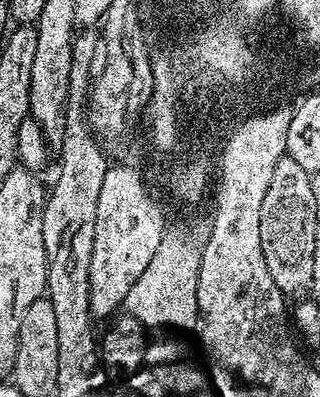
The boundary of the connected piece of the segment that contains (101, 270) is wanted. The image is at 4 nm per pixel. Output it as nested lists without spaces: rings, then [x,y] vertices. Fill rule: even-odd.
[[[110,164],[107,175],[103,175],[103,188],[99,191],[95,210],[95,247],[91,251],[91,311],[94,318],[112,318],[122,308],[127,293],[154,258],[166,228],[165,209],[153,198],[140,171],[133,165]]]

